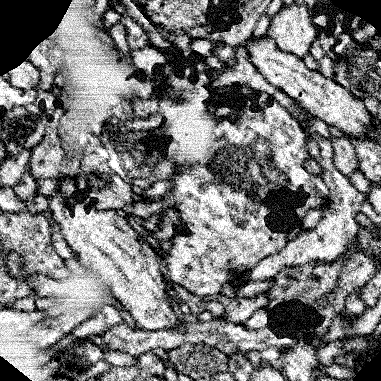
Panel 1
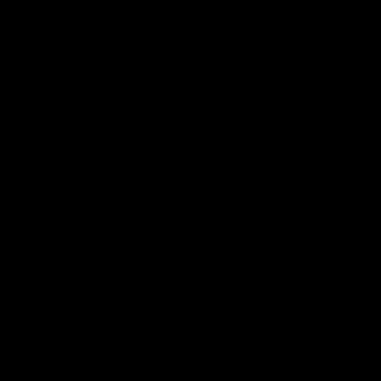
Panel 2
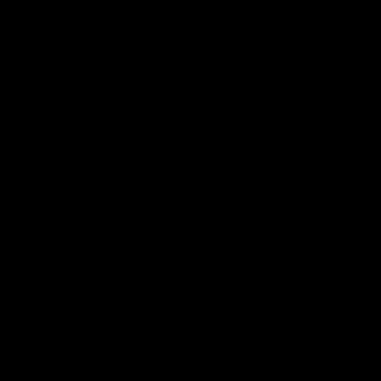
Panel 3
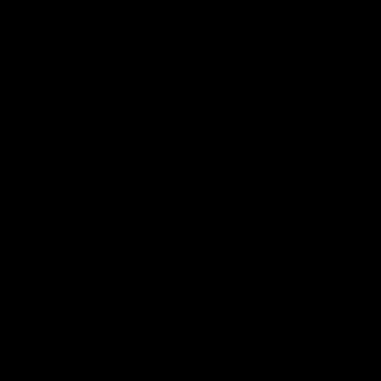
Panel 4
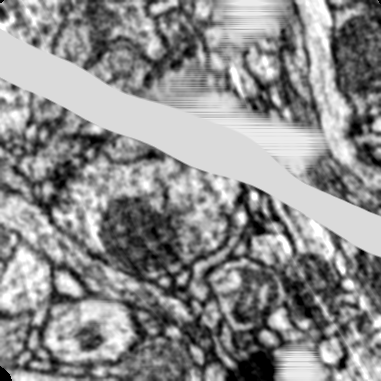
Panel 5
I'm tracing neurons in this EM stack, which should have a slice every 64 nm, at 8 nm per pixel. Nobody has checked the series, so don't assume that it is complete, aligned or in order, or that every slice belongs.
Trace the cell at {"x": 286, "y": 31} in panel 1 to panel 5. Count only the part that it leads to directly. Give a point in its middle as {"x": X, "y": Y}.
{"x": 24, "y": 284}

